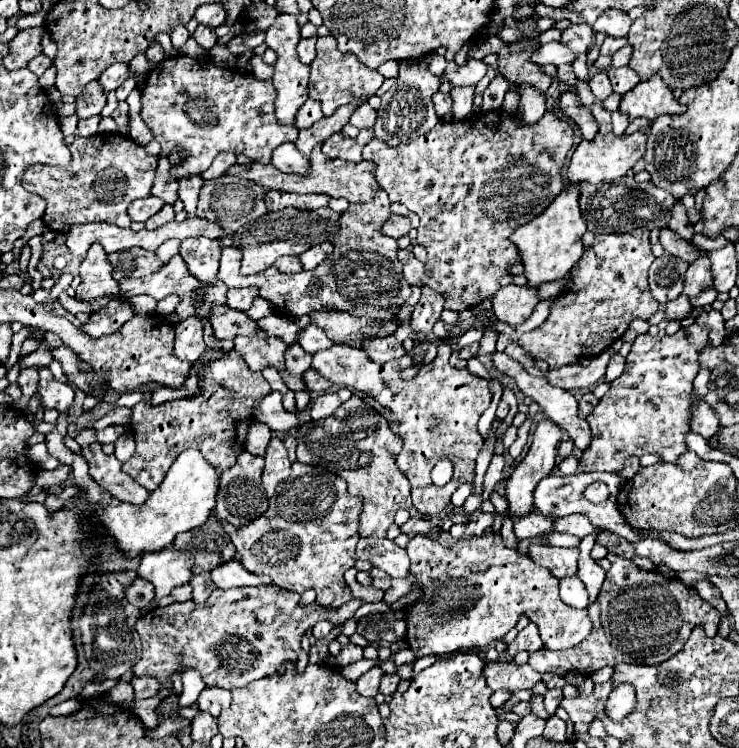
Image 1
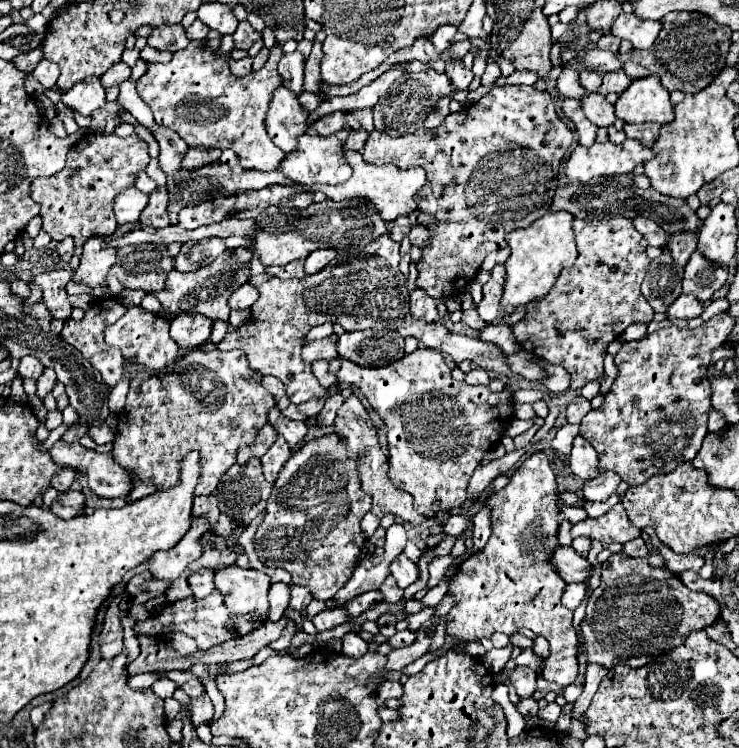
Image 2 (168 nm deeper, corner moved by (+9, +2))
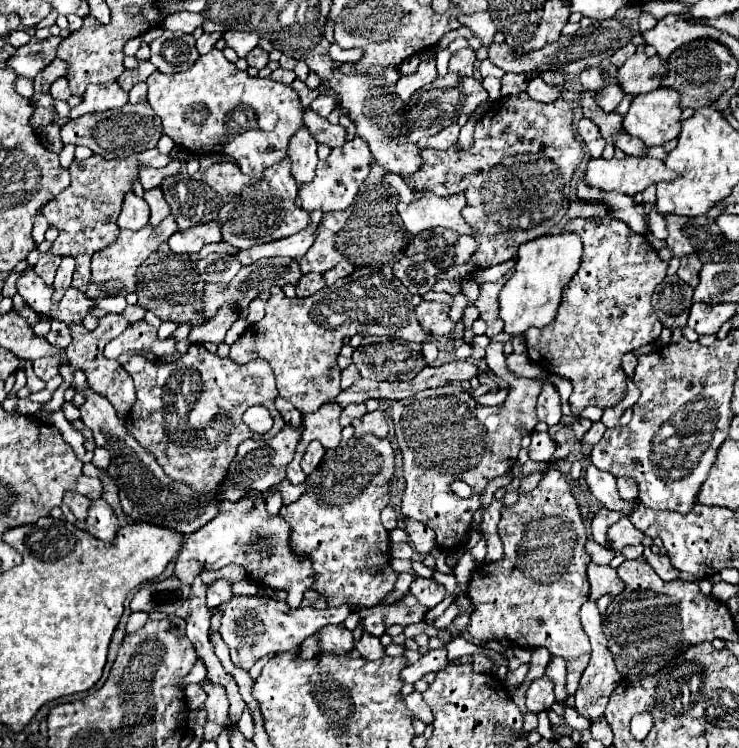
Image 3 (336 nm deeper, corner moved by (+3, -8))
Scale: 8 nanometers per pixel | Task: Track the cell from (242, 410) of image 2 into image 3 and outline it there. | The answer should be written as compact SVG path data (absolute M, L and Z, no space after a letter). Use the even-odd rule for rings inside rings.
M190 346L188 352L172 364L150 364L150 360L144 356L132 356L130 362L124 364L124 368L130 374L134 368L134 378L136 378L134 380L136 382L136 402L126 418L128 434L134 436L138 440L138 444L156 458L156 462L164 468L164 472L172 480L190 486L192 492L196 492L196 494L210 492L212 496L218 496L224 486L224 480L228 476L228 468L236 454L238 444L248 438L252 438L252 440L260 438L260 434L252 432L242 422L242 414L246 408L262 404L268 410L272 410L274 426L268 434L264 434L264 440L272 438L284 426L284 418L274 408L274 398L278 396L278 390L276 390L274 374L272 374L268 362L252 360L248 364L236 364L230 358L220 358L218 354L210 354L204 346ZM178 362L190 362L190 372L182 370L178 366Z

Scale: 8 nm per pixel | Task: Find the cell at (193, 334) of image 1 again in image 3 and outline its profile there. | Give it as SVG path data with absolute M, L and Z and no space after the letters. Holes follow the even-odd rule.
M222 306L220 312L200 324L200 326L194 326L186 338L188 344L206 344L206 342L212 342L212 344L220 344L224 340L224 334L228 332L228 328L234 324L234 320L238 318L236 312L232 312L232 306Z

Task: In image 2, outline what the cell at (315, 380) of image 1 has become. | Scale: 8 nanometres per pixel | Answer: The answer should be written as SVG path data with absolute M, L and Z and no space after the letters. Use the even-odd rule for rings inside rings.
M334 358L334 360L318 360L314 362L314 376L318 378L318 382L322 386L330 386L336 382L336 370L340 368L342 358Z

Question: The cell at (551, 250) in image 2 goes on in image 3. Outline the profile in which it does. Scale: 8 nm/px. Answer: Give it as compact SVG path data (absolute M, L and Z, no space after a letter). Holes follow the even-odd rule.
M554 234L540 236L532 242L524 242L518 248L518 262L512 278L500 290L500 318L504 320L504 332L520 336L530 326L542 328L552 322L562 298L562 290L578 272L582 262L582 240L578 234Z

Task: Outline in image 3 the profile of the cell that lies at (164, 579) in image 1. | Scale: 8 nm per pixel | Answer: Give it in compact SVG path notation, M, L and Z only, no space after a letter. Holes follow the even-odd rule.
M260 498L222 502L218 516L212 518L208 526L202 526L186 538L174 564L174 576L182 584L192 584L192 580L202 570L216 570L228 564L244 566L244 570L254 582L264 582L264 586L270 588L290 590L286 602L292 608L300 606L302 594L314 582L310 562L292 558L292 552L288 550L288 524L280 516L270 516Z

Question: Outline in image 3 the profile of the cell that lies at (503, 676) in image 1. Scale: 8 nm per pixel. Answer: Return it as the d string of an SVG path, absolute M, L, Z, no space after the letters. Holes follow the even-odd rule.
M548 676L534 680L526 690L526 708L530 712L548 710L554 702L554 684Z

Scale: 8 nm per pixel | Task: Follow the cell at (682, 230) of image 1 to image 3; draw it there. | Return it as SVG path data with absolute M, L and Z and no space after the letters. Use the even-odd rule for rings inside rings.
M688 254L684 258L680 258L680 268L678 268L678 276L688 282L690 286L698 284L698 272L702 268L702 262L696 258L696 254Z

